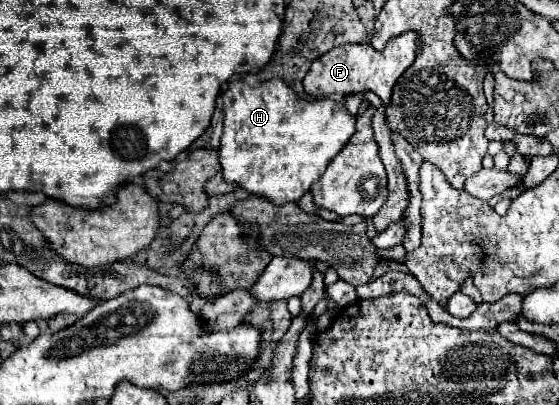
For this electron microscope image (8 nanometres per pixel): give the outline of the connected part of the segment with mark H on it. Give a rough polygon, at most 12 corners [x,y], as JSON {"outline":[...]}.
{"outline":[[279,78],[221,98],[223,180],[297,202],[355,132]]}

